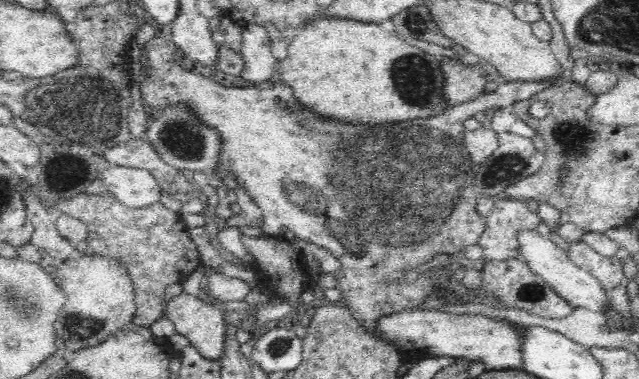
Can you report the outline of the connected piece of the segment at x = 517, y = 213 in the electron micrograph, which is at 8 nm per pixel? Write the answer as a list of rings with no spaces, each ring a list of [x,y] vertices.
[[[495,199],[486,219],[487,228],[481,235],[479,246],[483,248],[482,257],[489,261],[516,259],[520,255],[517,230],[522,227],[544,229],[537,211],[530,211],[519,199]]]

